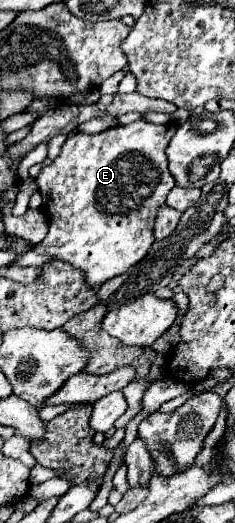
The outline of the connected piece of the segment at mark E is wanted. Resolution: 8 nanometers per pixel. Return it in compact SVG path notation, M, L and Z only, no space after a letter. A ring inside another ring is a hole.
M140 118L140 120L132 122L132 124L126 124L126 126L118 124L118 126L114 126L114 128L108 128L108 130L104 130L104 132L92 134L92 136L90 136L90 134L72 134L72 136L68 136L66 142L64 142L64 146L62 146L60 156L58 156L50 166L46 166L46 168L40 172L40 176L36 178L38 190L40 190L42 198L44 198L42 212L50 216L50 228L48 228L46 238L36 246L34 252L38 252L38 254L50 254L50 256L54 256L54 258L58 258L58 260L64 260L64 262L70 262L72 266L78 266L78 268L86 274L88 284L92 284L92 286L94 286L94 284L104 284L106 280L110 280L110 278L114 278L114 276L120 276L120 274L124 274L128 268L132 268L134 264L138 264L138 262L148 254L150 246L154 244L154 218L156 218L156 208L160 208L160 204L166 202L168 192L170 192L172 186L176 184L174 178L172 178L172 174L170 174L170 170L168 170L168 158L166 158L166 152L164 152L166 146L168 146L168 142L170 142L172 136L176 134L176 130L178 130L176 124L152 124L152 122L144 120L144 118Z

